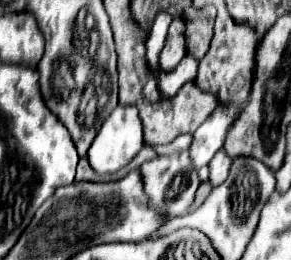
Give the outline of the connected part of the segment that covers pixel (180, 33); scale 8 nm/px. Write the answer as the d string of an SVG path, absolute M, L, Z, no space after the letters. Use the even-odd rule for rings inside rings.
M173 18L165 46L159 54L159 70L163 72L173 70L186 54L185 22L182 18Z

